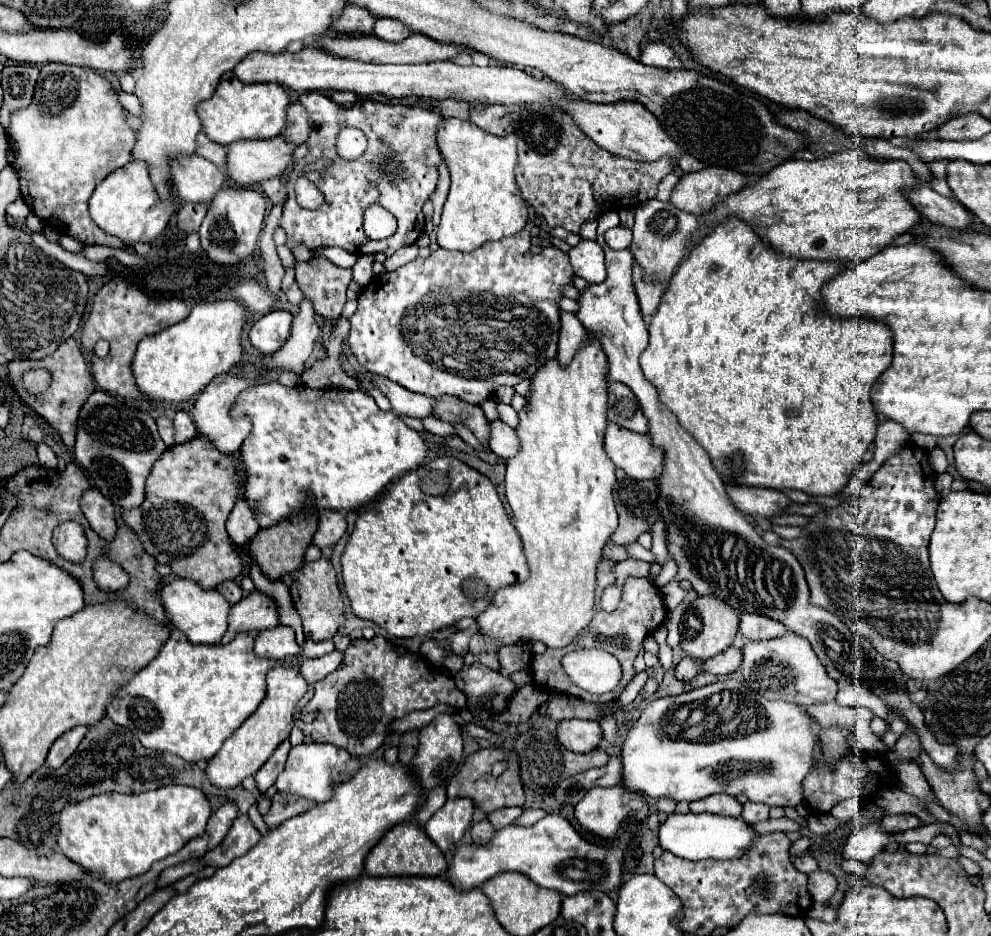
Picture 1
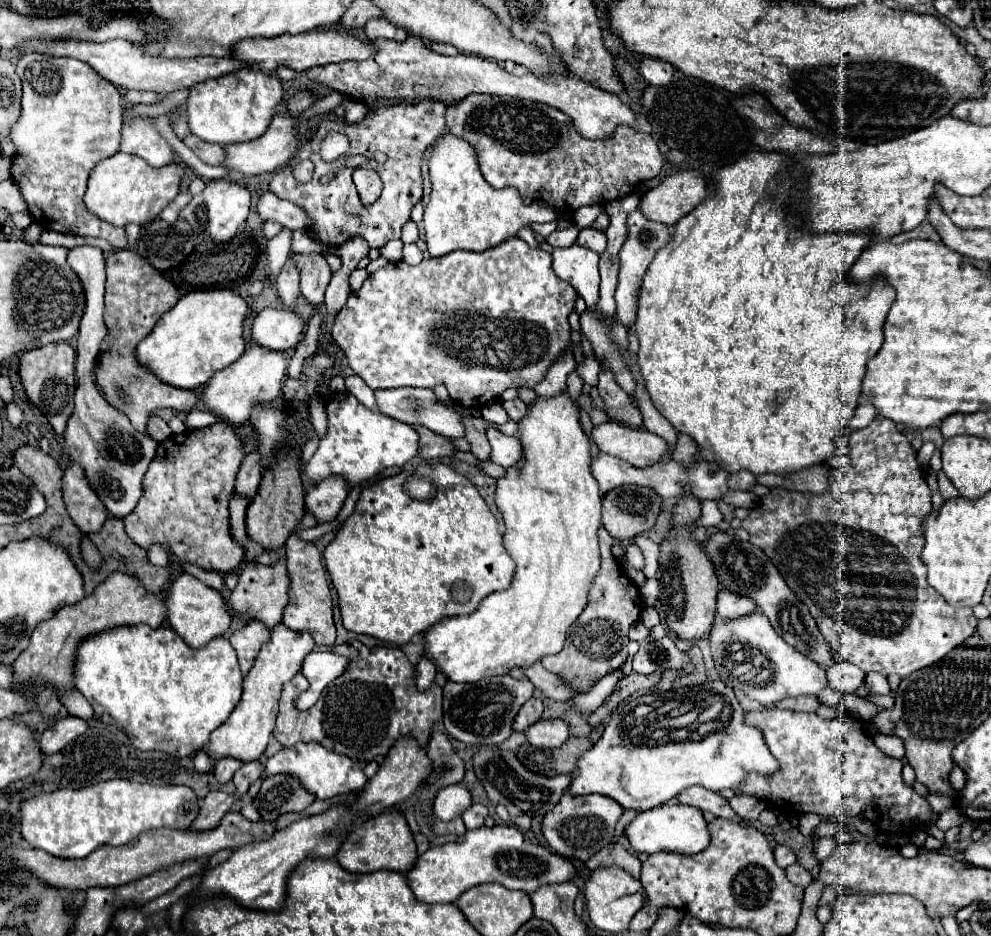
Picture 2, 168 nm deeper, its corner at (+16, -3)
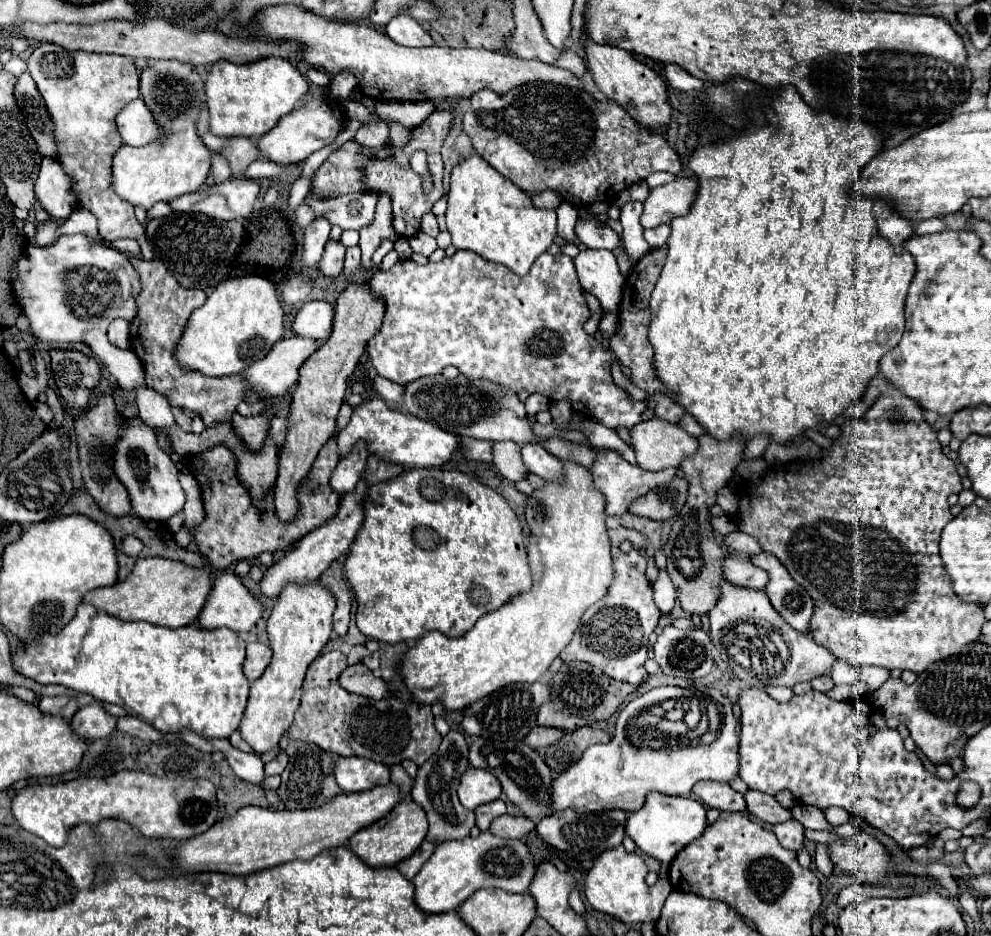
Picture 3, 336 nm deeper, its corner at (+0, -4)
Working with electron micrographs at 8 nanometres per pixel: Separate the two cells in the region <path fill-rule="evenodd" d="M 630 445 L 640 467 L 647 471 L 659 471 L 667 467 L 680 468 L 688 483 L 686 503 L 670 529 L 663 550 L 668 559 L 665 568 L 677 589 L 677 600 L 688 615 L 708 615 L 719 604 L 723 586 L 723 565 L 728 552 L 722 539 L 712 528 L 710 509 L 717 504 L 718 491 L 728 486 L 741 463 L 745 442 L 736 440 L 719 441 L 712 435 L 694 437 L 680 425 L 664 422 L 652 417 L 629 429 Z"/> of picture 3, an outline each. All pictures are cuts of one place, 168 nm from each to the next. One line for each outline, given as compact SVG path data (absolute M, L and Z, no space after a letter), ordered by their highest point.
M656 416L637 423L629 432L636 462L647 471L659 471L667 467L679 468L680 463L698 448L697 437L689 435L680 425L664 422Z
M712 435L697 437L698 448L694 454L686 457L679 468L688 483L686 503L670 529L663 550L668 559L665 568L677 589L677 600L684 613L688 615L708 615L719 604L723 586L723 565L728 552L722 539L715 535L712 528L710 509L717 504L718 491L728 486L741 463L745 442L736 440L719 441Z

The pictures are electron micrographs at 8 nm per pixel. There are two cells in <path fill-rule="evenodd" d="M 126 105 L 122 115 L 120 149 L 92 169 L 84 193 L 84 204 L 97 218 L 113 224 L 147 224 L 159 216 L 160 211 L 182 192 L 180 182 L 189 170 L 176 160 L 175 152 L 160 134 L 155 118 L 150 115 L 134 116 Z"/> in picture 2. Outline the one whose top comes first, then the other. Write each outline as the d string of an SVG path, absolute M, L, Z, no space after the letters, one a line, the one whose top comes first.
M127 105L123 110L119 151L143 158L152 167L171 165L175 152L160 134L155 118L134 116L130 110Z
M118 151L117 154L101 160L92 169L83 197L84 204L89 212L109 224L126 227L132 222L141 227L155 220L160 211L182 192L180 182L186 172L189 174L187 166L179 160L172 161L171 165L152 167L143 158Z

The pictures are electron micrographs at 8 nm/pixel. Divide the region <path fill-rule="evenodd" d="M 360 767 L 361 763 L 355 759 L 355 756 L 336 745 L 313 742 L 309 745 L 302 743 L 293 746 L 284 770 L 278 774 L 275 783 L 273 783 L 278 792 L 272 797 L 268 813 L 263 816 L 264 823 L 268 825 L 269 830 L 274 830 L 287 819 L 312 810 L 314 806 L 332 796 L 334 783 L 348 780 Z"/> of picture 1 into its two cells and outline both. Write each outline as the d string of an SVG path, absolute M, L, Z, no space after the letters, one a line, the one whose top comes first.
M318 742L309 745L302 743L292 747L284 770L278 774L273 784L276 785L278 792L299 796L319 804L332 796L332 785L334 783L348 780L360 767L361 763L344 748Z
M277 792L272 797L268 813L263 816L264 823L268 825L269 830L274 830L276 827L298 815L312 810L316 806L316 802L309 799L300 798L299 796L290 795L283 792Z

